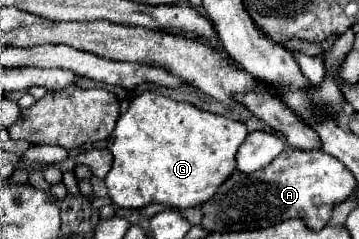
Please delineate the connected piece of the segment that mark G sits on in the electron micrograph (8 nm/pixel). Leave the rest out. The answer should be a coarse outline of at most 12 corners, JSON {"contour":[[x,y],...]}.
{"contour":[[154,91],[106,149],[118,207],[196,207],[246,125]]}

